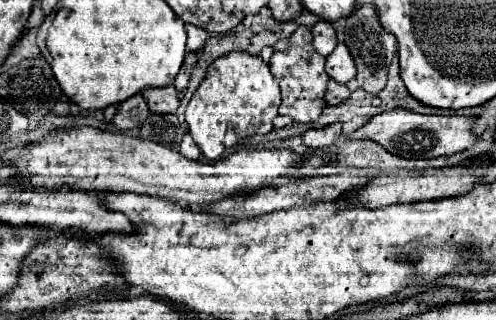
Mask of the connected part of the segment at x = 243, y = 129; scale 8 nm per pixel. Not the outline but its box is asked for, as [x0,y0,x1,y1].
[185,53,279,161]

